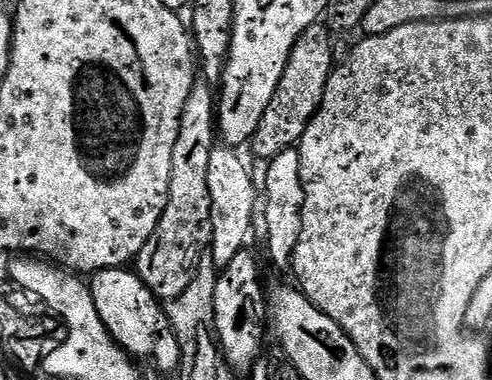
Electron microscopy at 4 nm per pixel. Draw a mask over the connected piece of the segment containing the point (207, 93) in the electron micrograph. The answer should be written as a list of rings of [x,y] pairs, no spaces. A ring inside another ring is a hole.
[[[198,81],[184,103],[180,133],[176,133],[176,145],[172,149],[168,205],[136,260],[136,273],[159,300],[176,300],[180,293],[184,293],[184,289],[188,289],[198,269],[200,257],[210,246],[212,201],[208,197],[208,157],[212,157],[215,146],[216,91],[211,84]]]

